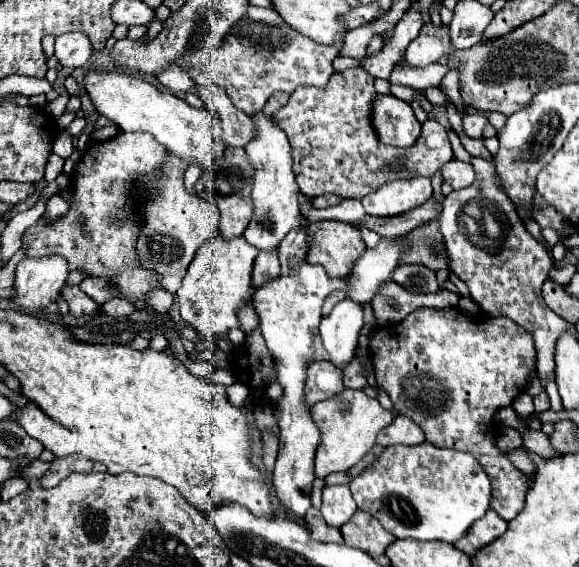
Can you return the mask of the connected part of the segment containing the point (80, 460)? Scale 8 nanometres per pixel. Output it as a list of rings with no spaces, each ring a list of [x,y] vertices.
[[[55,457],[47,473],[41,477],[41,487],[43,489],[57,487],[71,473],[101,473],[101,471],[105,471],[105,465],[89,461],[87,457]]]

